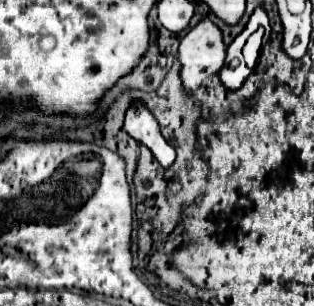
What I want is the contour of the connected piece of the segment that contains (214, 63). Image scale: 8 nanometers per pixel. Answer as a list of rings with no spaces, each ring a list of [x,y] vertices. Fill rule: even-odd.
[[[202,19],[182,41],[178,47],[178,63],[180,63],[180,81],[184,91],[194,93],[200,83],[218,73],[226,59],[226,45],[222,43],[220,29]]]

